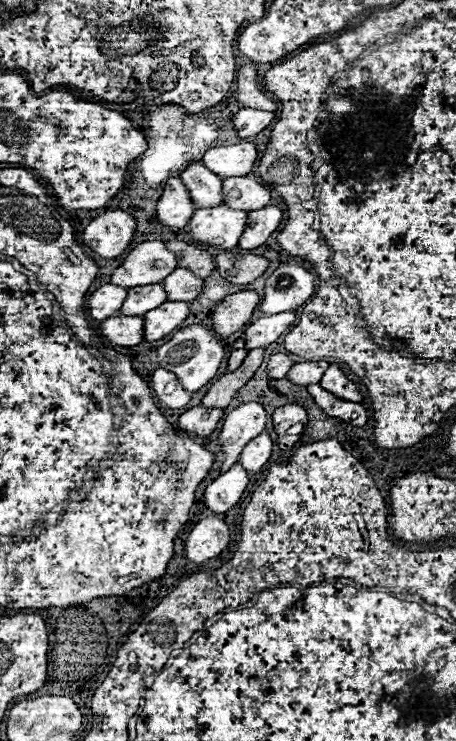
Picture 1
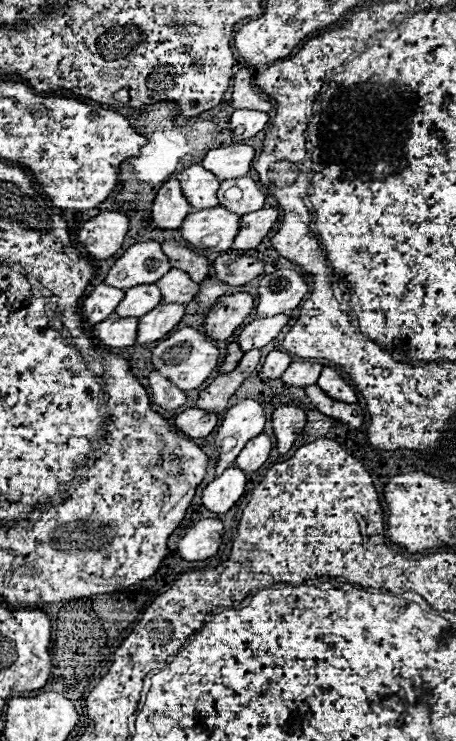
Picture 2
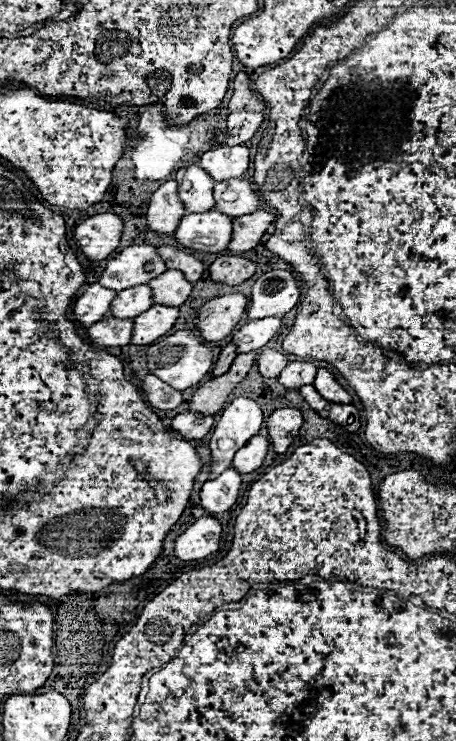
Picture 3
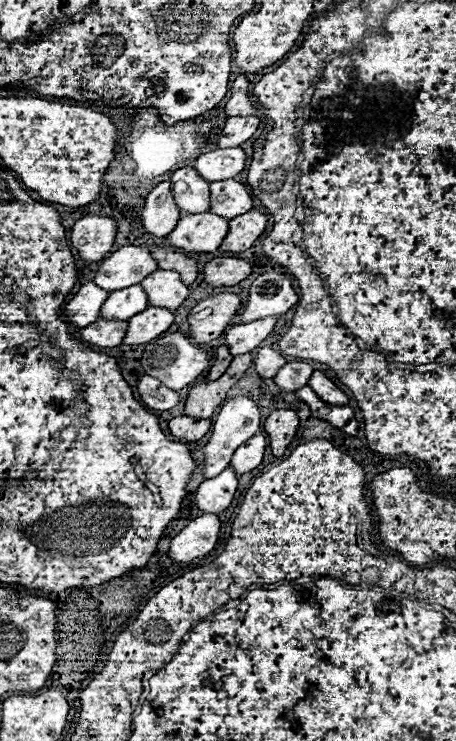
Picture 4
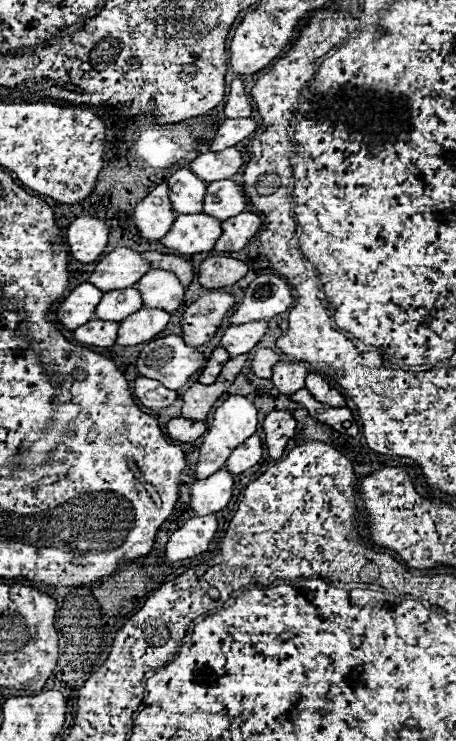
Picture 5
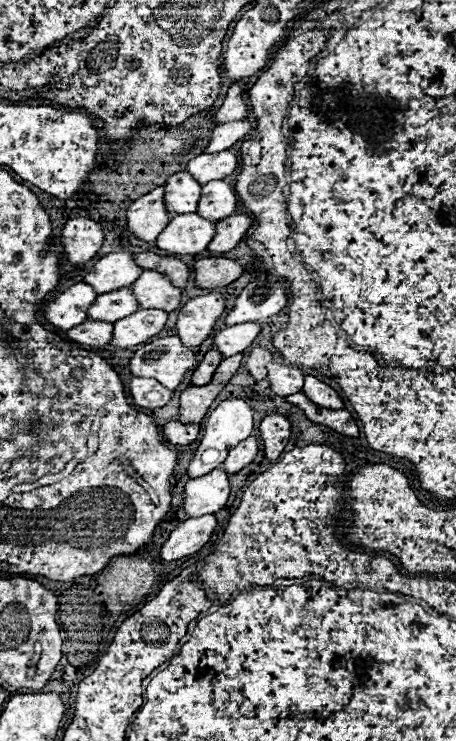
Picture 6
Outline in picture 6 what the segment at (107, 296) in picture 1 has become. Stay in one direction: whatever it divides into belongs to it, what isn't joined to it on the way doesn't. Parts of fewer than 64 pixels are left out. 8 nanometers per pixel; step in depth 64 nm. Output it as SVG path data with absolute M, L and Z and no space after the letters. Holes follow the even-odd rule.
M78 282L74 286L70 286L66 292L54 296L52 300L48 300L42 308L44 318L48 324L60 328L60 330L68 330L74 328L76 324L82 324L88 318L88 308L92 304L92 300L96 300L98 292L84 282Z

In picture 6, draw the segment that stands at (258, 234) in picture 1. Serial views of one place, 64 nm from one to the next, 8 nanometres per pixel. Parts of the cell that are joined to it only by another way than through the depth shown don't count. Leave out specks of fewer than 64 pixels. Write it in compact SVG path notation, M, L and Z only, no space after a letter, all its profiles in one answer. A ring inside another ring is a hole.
M234 214L216 222L216 238L210 242L208 250L212 252L234 250L244 240L244 236L252 226L254 226L254 218L250 214Z

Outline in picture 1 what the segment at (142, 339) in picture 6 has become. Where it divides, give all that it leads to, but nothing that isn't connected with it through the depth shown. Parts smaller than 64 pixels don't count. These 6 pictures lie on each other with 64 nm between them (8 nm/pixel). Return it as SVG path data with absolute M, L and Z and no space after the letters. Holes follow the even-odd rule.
M164 302L162 306L146 312L144 316L144 340L156 342L174 332L190 312L188 302Z

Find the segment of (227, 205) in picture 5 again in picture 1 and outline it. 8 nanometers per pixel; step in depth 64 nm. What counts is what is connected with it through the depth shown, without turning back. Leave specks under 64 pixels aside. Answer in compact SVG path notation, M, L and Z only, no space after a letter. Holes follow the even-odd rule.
M234 176L224 180L224 204L244 212L260 210L270 204L272 190L252 176Z

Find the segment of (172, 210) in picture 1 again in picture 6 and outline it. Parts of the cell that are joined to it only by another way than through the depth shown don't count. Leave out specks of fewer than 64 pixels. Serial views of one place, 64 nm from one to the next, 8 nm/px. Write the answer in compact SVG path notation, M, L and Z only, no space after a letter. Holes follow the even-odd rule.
M156 186L128 208L128 228L146 242L154 242L168 226L168 220L172 220L172 216L164 204L164 186Z

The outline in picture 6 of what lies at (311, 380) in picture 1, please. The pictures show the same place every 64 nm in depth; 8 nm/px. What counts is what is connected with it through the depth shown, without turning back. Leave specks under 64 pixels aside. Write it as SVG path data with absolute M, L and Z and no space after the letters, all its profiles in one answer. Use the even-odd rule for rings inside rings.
M268 364L268 380L270 388L278 396L290 396L302 390L304 384L304 372L296 366L286 366L286 364Z

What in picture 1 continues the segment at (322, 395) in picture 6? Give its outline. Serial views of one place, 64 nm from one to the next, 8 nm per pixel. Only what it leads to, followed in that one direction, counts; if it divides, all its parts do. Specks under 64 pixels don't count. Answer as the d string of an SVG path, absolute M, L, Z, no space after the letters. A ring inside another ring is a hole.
M330 364L324 378L320 380L320 386L324 386L328 392L332 392L338 398L344 398L344 400L350 400L350 402L362 402L360 388L336 364Z

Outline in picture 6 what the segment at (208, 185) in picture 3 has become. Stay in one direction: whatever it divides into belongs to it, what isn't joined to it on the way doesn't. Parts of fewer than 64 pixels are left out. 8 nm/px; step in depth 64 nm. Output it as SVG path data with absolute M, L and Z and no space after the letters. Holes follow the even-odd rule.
M176 172L164 184L166 188L166 208L168 212L196 212L196 204L200 200L200 188L188 172Z

